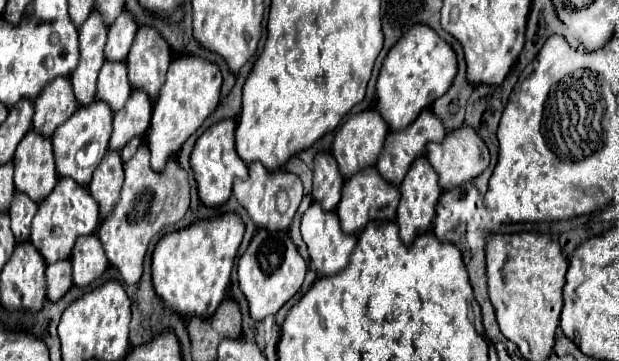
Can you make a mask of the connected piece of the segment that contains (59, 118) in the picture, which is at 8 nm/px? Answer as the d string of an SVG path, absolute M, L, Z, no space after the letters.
M56 78L56 82L44 86L34 100L34 108L34 130L42 136L50 136L56 126L64 124L78 108L70 78Z

